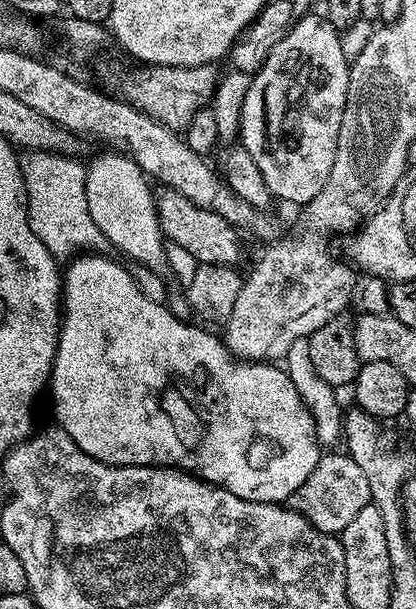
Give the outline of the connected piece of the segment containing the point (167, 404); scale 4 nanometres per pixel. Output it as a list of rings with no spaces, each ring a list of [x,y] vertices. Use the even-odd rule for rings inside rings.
[[[103,256],[72,257],[61,274],[61,321],[49,383],[49,395],[55,401],[54,421],[62,430],[69,432],[73,444],[77,444],[81,452],[93,456],[93,460],[101,460],[110,466],[182,468],[204,482],[212,482],[215,486],[233,492],[233,496],[241,496],[241,500],[286,503],[291,494],[309,478],[321,457],[313,416],[309,408],[305,408],[297,388],[293,388],[293,380],[289,380],[286,369],[270,362],[244,362],[236,358],[218,333],[210,334],[202,330],[203,326],[199,324],[187,326],[191,324],[173,316],[162,301],[154,302],[121,263],[99,257]]]

